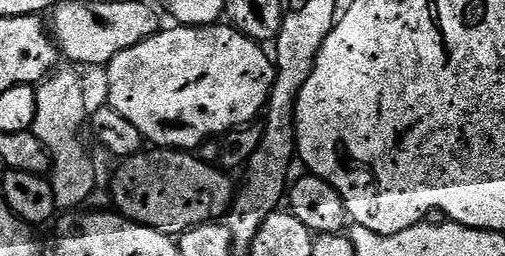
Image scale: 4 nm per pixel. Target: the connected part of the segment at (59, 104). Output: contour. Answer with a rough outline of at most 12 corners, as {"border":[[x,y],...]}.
{"border":[[79,75],[37,88],[32,132],[50,154],[58,210],[82,205],[96,172],[81,140]]}

